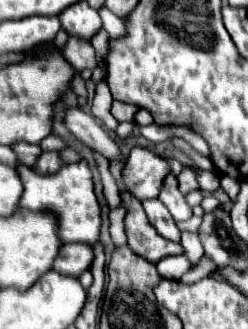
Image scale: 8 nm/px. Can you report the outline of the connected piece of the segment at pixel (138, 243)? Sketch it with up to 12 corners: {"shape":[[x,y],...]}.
{"shape":[[121,193],[131,251],[151,263],[183,255],[151,227],[141,201]]}

